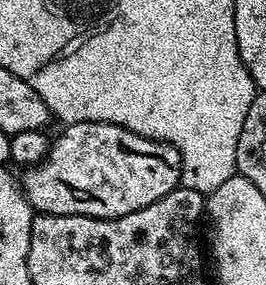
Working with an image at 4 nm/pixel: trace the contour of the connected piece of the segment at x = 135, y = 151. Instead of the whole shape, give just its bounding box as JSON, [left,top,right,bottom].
[22,122,180,220]

